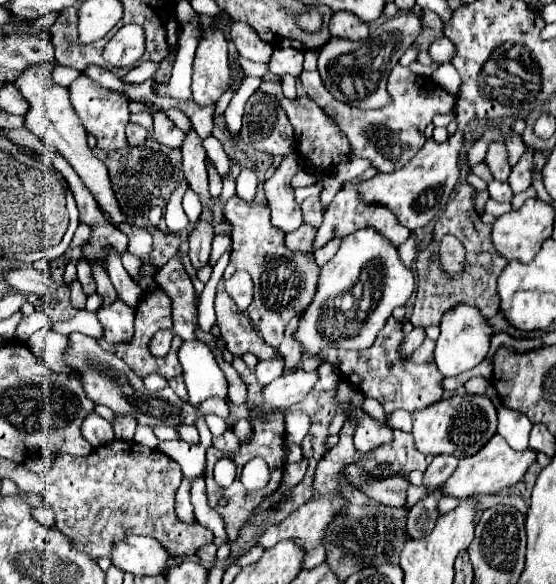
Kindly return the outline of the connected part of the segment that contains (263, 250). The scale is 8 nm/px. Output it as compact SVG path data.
M232 196L226 202L226 218L232 222L234 230L232 230L232 254L230 254L230 264L224 272L224 278L230 278L236 270L248 270L254 282L254 302L248 306L248 316L252 314L252 324L258 328L258 332L262 334L264 342L270 344L272 348L278 348L278 344L282 342L282 334L284 334L284 326L288 324L288 320L294 314L302 314L306 310L306 306L312 302L312 294L316 292L316 284L318 284L318 274L320 268L314 264L314 256L312 254L300 254L300 252L292 252L284 246L284 232L280 232L278 228L274 228L270 224L270 210L268 206L260 206L256 202L248 204L238 196Z

